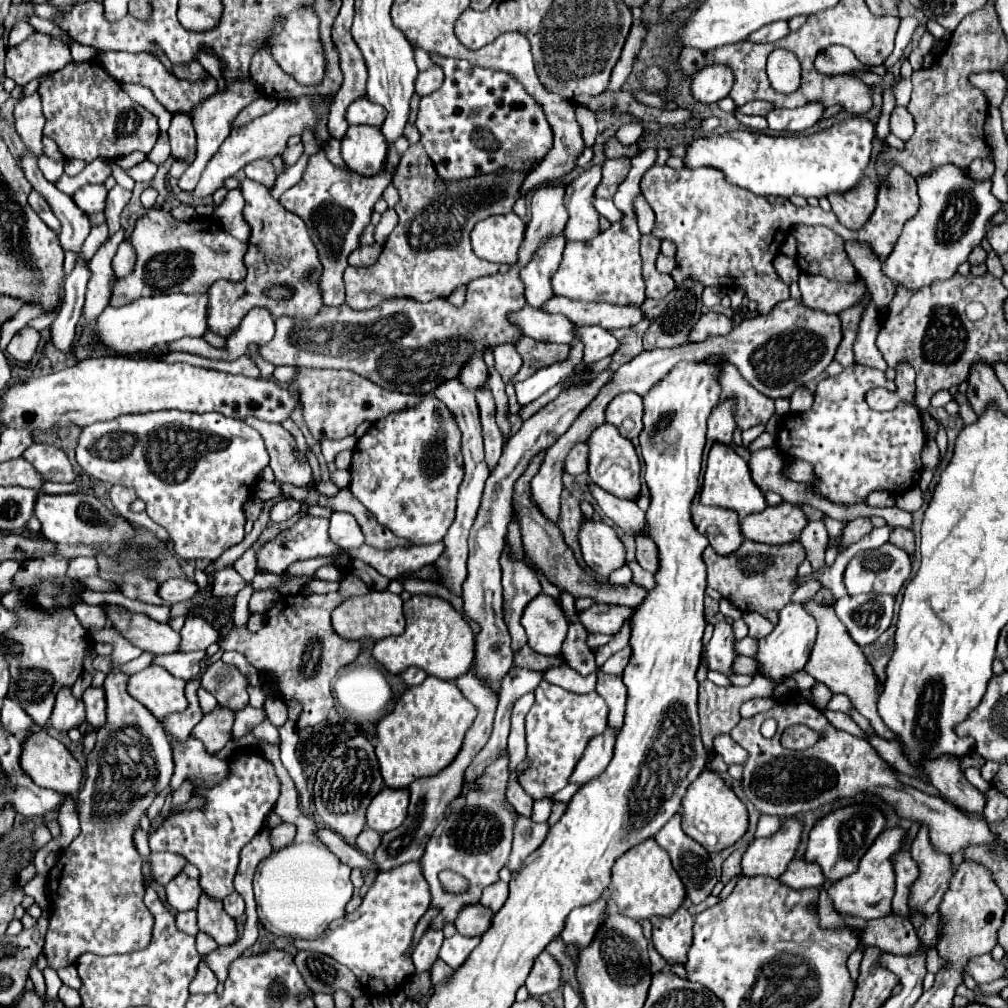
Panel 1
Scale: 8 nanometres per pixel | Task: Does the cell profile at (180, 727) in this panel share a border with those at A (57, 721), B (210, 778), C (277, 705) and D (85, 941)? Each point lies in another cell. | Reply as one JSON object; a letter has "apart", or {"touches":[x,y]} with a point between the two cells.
{"A":"apart","B":{"touches":[177,738]},"C":"apart","D":{"touches":[163,727]}}

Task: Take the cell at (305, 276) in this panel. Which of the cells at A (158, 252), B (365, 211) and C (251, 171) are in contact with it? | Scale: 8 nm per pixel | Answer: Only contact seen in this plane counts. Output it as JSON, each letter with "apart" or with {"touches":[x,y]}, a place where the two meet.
{"A":{"touches":[233,281]},"B":{"touches":[313,243]},"C":{"touches":[257,181]}}

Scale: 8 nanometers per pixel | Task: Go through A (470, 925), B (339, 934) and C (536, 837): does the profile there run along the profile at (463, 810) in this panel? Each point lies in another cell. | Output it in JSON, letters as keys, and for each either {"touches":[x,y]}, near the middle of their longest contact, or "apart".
{"A":{"touches":[463,908]},"B":{"touches":[426,882]},"C":{"touches":[512,840]}}

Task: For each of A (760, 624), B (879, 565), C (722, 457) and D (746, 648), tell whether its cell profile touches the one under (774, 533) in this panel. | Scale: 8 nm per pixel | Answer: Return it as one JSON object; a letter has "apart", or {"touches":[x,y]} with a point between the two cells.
{"A":"apart","B":"apart","C":{"touches":[754,512]},"D":"apart"}

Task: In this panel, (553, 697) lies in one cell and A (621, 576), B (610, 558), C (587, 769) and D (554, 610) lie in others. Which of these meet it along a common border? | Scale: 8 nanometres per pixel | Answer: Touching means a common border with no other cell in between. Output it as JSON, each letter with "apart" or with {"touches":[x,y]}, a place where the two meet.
{"A":"apart","B":"apart","C":{"touches":[584,751]},"D":"apart"}

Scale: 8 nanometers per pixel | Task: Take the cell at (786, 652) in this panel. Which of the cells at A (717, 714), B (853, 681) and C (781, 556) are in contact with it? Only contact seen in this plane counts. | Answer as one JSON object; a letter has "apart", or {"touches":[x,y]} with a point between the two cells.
{"A":{"touches":[766,678]},"B":{"touches":[815,634]},"C":{"touches":[780,611]}}

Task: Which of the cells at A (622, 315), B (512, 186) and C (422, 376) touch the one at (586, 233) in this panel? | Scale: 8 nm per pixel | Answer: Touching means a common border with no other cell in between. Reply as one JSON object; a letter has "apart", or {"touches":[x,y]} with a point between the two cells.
{"A":"apart","B":"apart","C":{"touches":[565,207]}}

